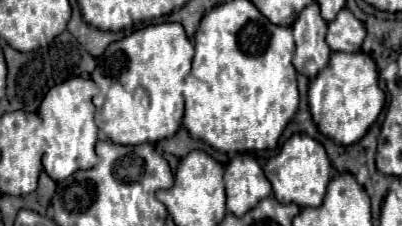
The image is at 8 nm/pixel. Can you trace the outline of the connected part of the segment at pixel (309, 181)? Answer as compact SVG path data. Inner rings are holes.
M297 133L293 135L275 155L269 159L263 167L265 175L269 177L273 185L273 195L281 203L295 203L299 207L317 207L323 201L323 187L327 189L327 183L331 181L331 163L327 159L327 153L323 145L309 135Z

